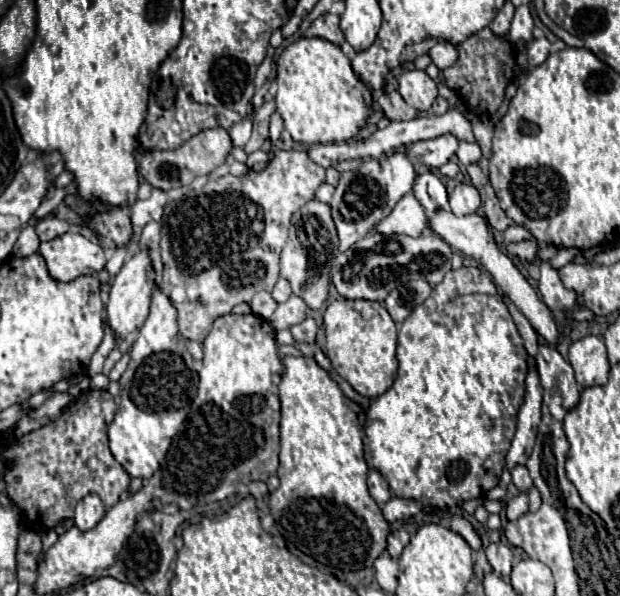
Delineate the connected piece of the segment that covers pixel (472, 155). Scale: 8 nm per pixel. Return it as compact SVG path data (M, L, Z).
M462 141L458 147L458 159L462 165L470 165L470 163L478 163L482 159L482 151L478 147L478 143L466 143Z

